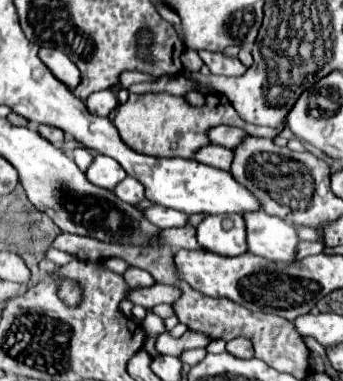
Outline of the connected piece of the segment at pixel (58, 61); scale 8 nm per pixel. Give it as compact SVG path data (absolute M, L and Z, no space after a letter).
M50 47L40 49L40 59L42 63L52 71L52 75L62 81L68 89L74 89L80 83L80 71L74 67L74 63L68 59L66 53Z

